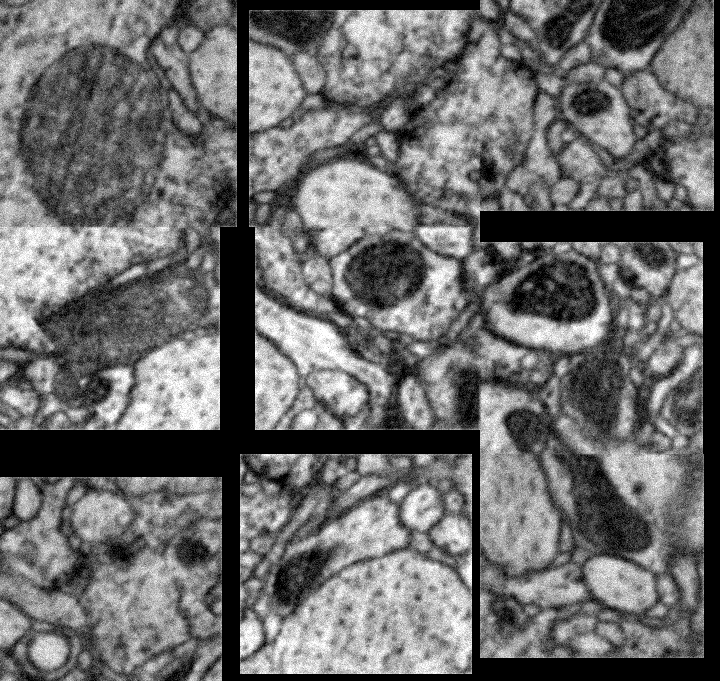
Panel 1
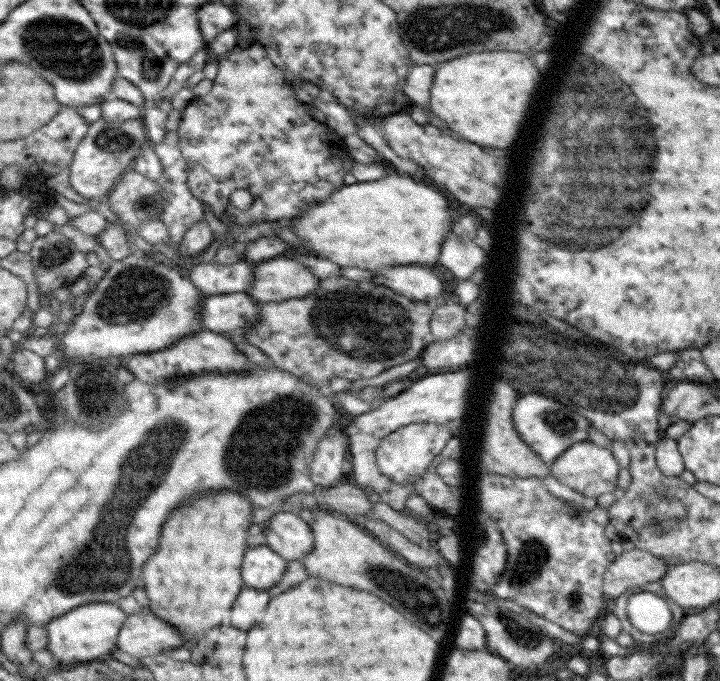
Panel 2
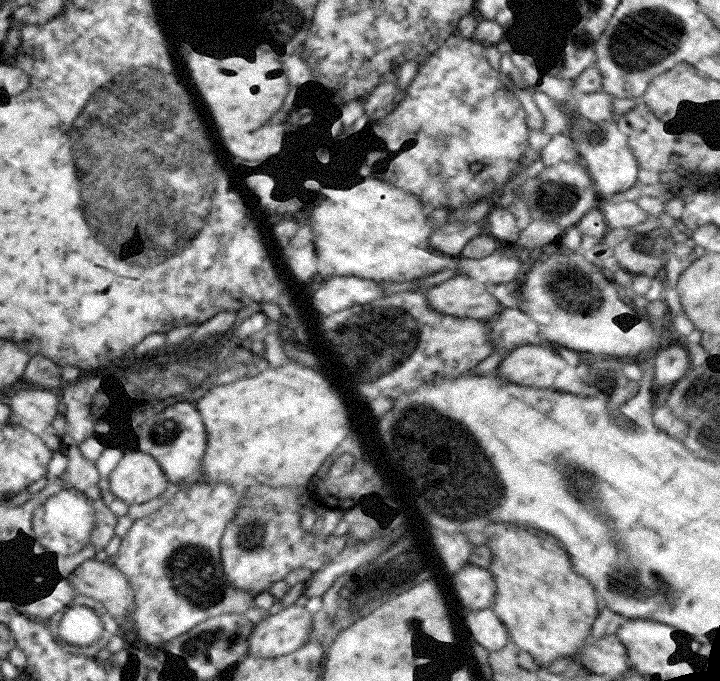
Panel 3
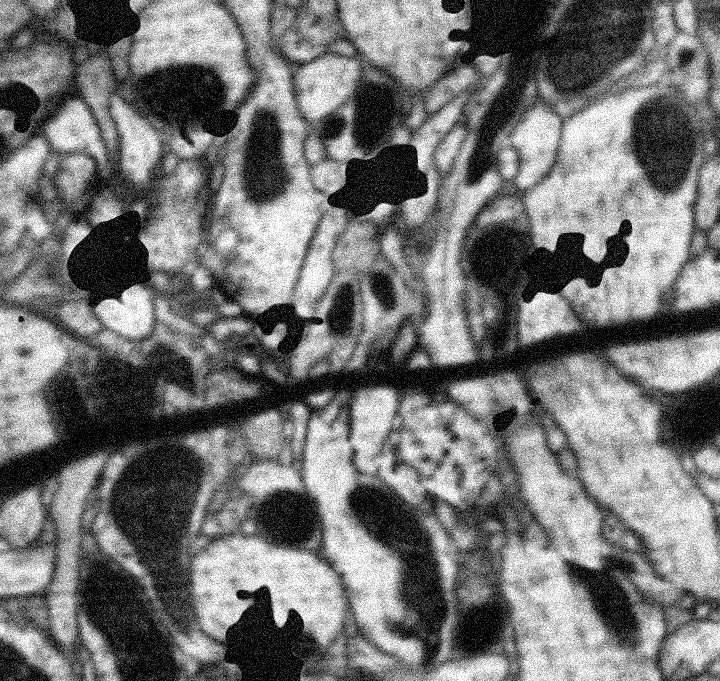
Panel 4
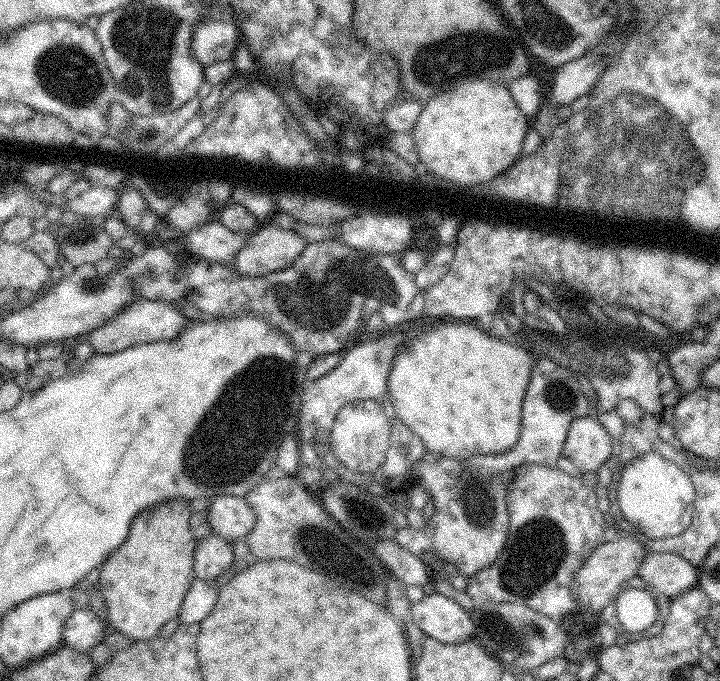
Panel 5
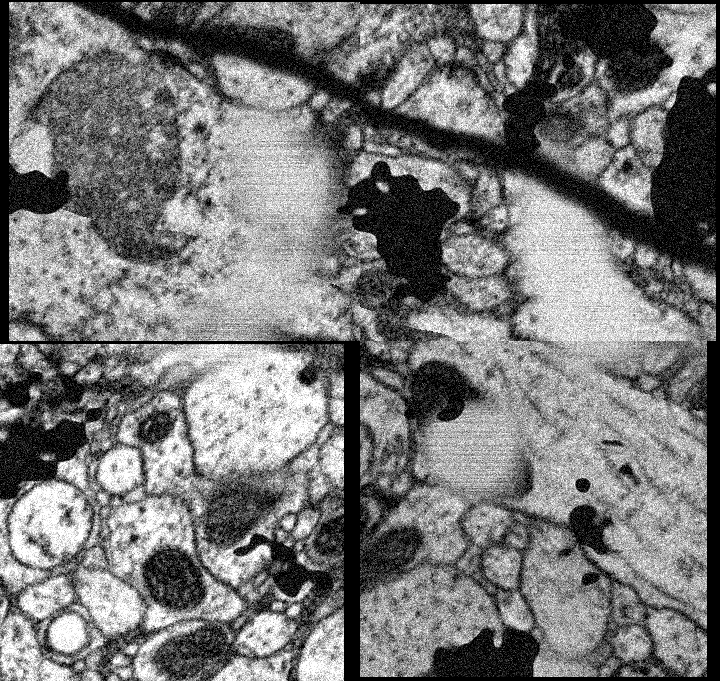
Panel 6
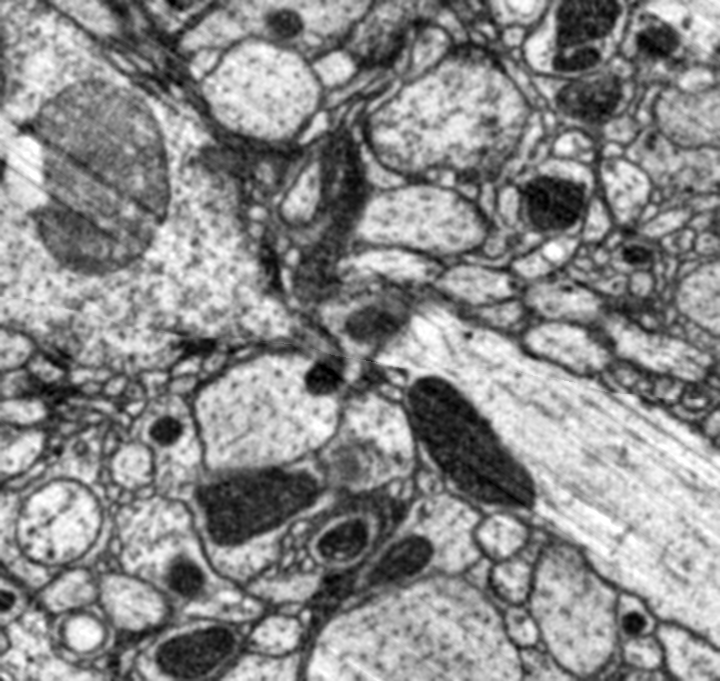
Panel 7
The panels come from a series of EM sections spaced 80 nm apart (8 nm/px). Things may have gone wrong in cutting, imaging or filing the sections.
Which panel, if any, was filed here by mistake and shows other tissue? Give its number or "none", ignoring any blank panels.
4

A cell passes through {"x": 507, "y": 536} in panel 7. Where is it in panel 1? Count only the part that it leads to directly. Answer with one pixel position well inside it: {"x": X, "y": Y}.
{"x": 424, "y": 509}

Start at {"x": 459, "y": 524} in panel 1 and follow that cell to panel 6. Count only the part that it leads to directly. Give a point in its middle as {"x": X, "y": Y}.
{"x": 501, "y": 563}

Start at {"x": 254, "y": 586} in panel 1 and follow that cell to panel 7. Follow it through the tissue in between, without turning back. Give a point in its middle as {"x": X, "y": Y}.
{"x": 276, "y": 635}

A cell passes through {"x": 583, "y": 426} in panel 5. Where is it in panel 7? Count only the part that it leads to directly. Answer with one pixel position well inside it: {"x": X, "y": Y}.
{"x": 131, "y": 466}

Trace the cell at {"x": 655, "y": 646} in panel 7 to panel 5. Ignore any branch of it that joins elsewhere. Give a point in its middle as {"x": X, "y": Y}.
{"x": 83, "y": 629}

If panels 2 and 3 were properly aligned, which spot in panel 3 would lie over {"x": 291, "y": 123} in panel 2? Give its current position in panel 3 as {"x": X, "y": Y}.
{"x": 417, "y": 114}

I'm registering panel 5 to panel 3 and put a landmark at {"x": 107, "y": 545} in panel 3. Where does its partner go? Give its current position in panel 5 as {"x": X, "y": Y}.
{"x": 616, "y": 520}

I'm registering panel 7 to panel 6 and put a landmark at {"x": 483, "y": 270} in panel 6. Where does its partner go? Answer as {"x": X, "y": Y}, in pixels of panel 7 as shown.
{"x": 483, "y": 296}

